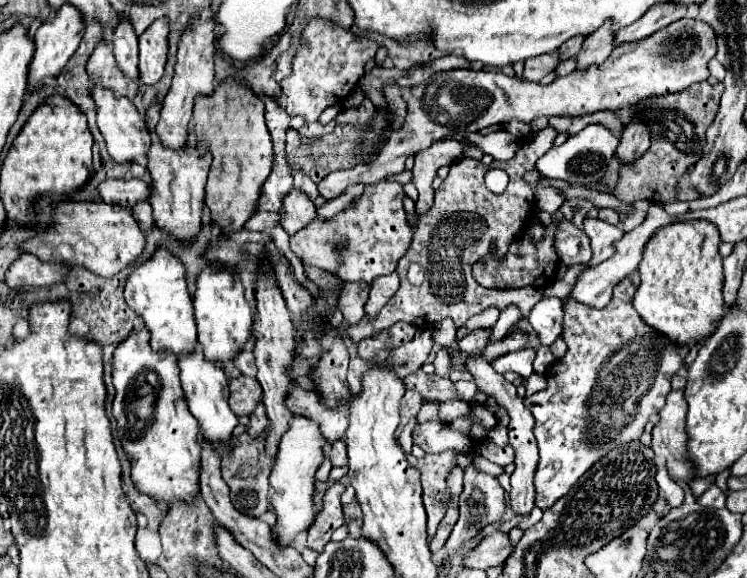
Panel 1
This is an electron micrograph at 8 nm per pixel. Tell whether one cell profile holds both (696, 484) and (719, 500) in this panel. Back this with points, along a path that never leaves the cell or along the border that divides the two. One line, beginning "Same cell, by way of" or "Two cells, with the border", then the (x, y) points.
Two cells, with the border (697, 498), (698, 496), (700, 496), (700, 494), (703, 494), (711, 485), (715, 485)

